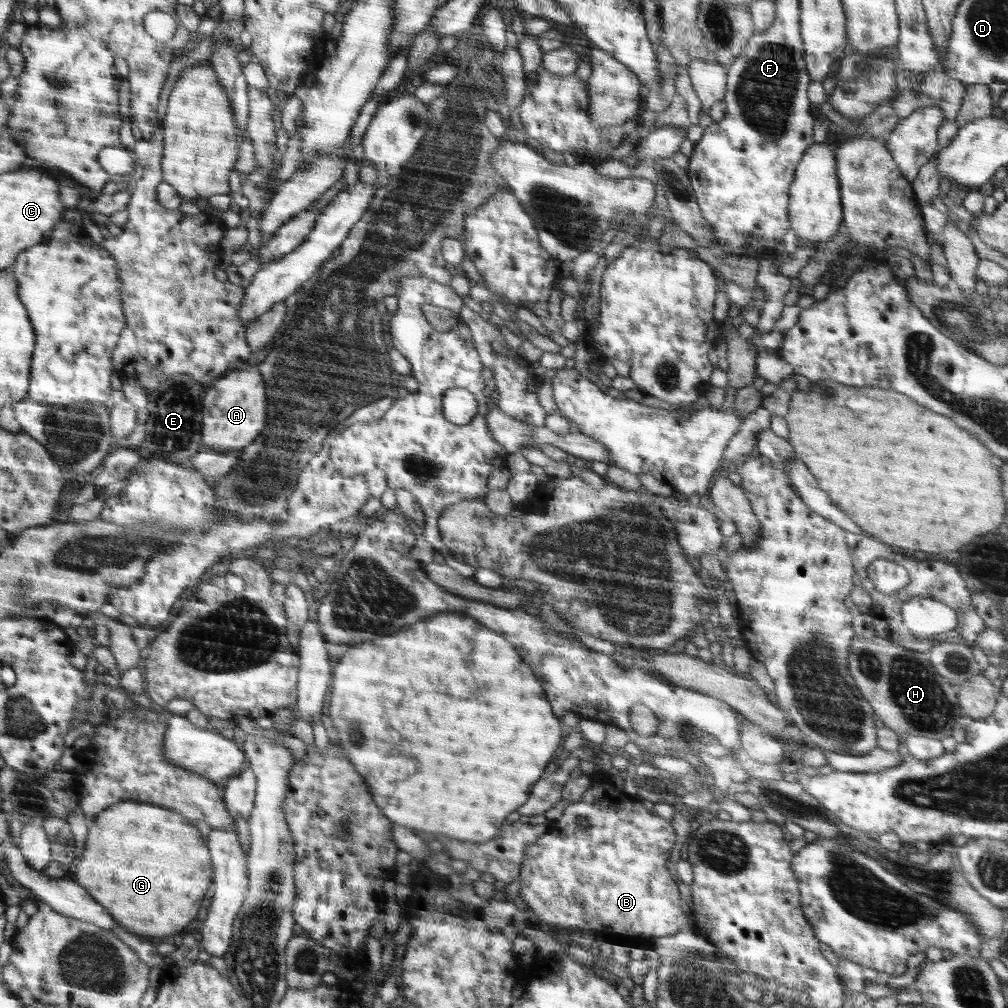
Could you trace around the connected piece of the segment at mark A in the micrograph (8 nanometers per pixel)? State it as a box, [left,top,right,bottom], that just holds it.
[202,366,268,452]

